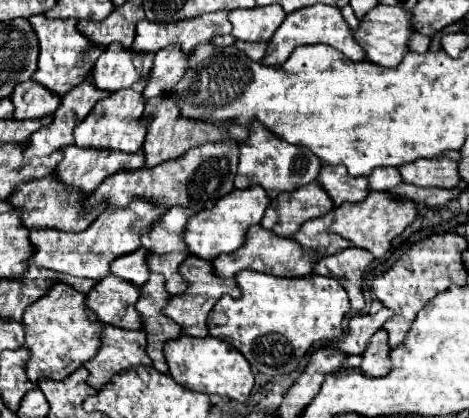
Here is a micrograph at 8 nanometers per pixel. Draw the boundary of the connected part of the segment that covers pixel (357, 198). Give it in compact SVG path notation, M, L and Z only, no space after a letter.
M323 165L317 181L329 189L335 205L361 203L369 195L369 181L365 177L349 177L343 165Z

